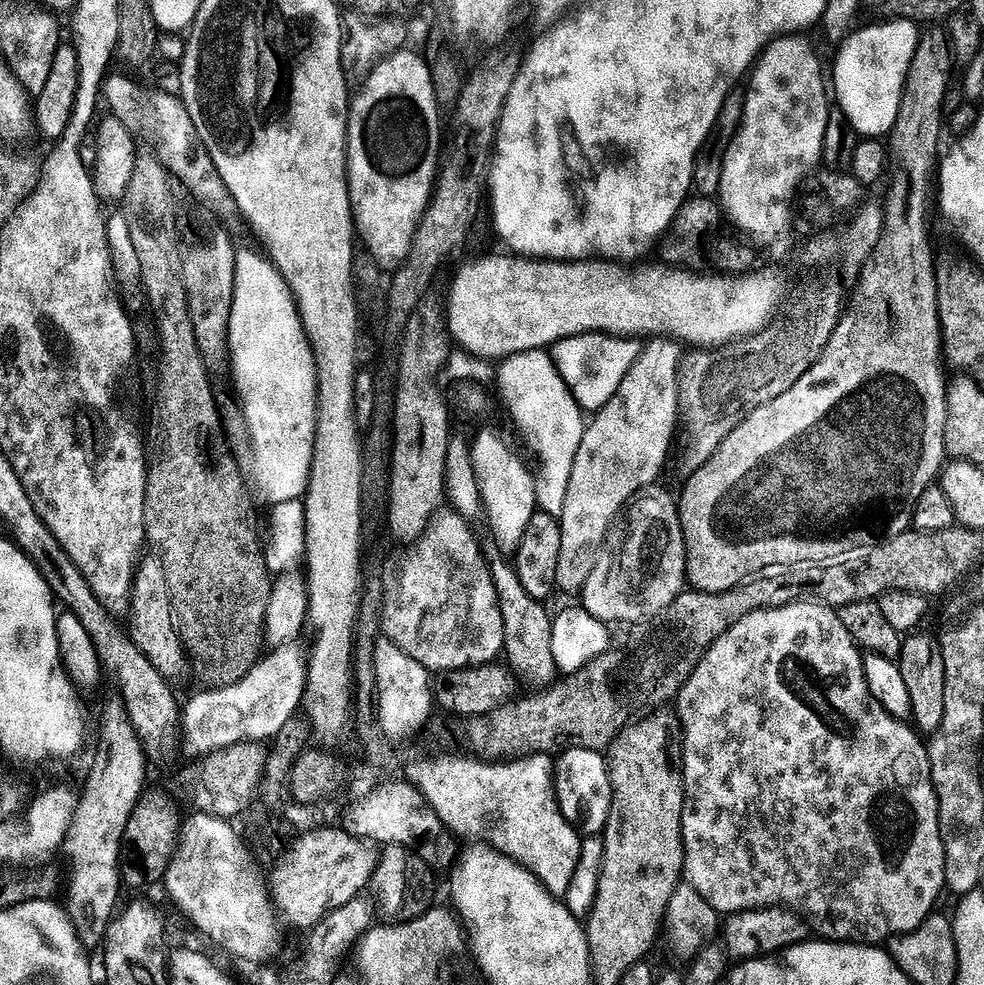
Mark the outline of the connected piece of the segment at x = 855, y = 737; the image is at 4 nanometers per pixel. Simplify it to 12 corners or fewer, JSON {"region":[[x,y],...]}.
{"region":[[823,602],[674,701],[684,874],[829,942],[945,891],[926,756]]}

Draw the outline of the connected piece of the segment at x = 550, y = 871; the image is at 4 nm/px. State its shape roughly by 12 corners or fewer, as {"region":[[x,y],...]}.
{"region":[[553,757],[497,763],[516,824],[496,851],[564,897],[582,836],[556,800]]}

